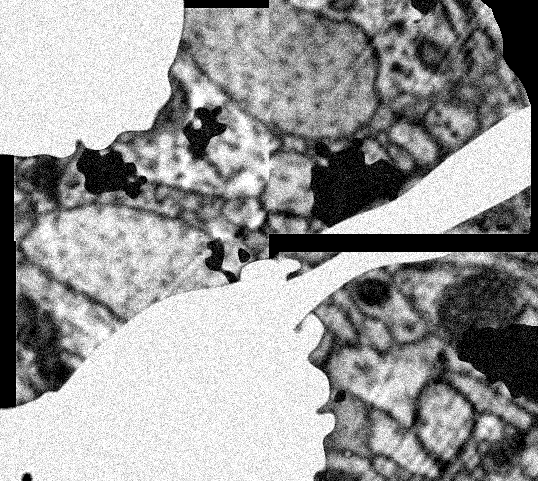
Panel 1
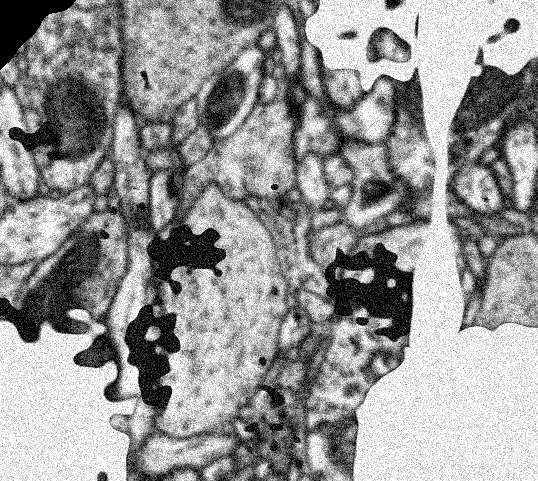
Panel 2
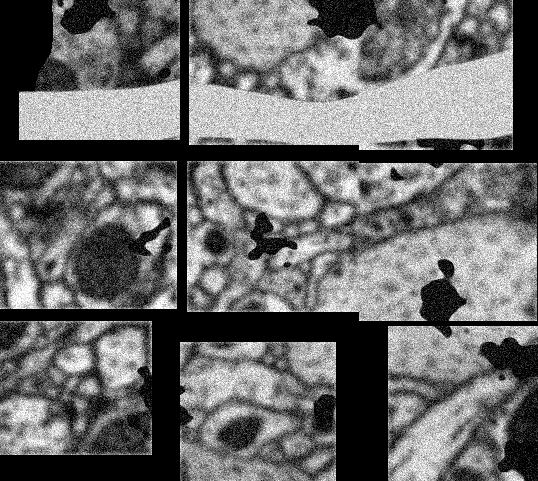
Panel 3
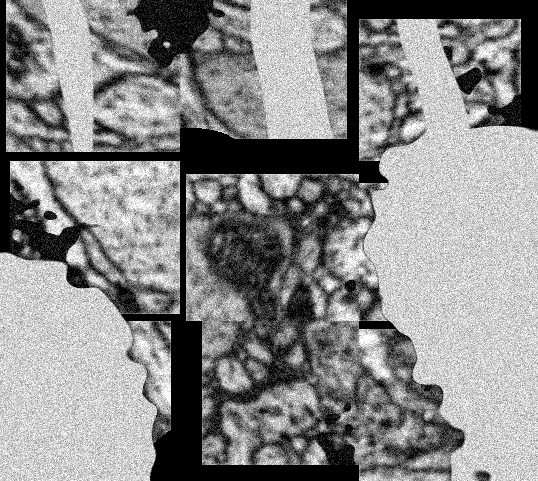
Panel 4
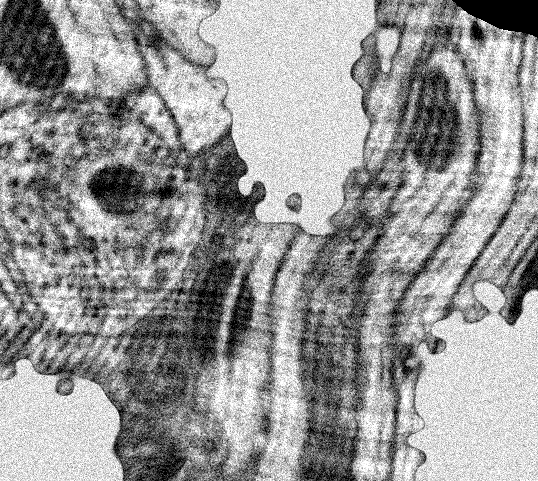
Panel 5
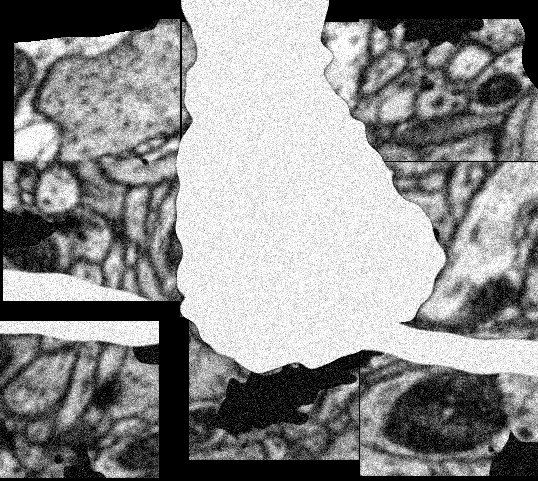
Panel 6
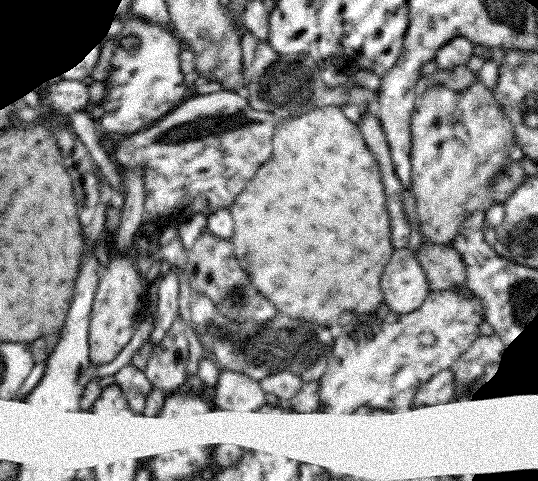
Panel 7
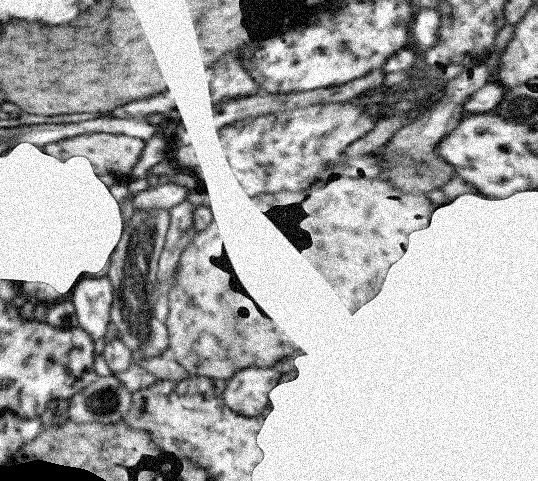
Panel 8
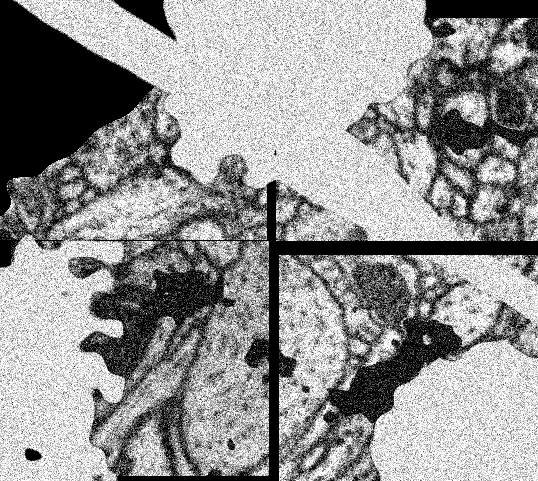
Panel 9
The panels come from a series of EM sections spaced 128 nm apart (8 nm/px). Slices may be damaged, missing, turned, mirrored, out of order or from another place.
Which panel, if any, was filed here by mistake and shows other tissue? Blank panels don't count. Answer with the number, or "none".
5

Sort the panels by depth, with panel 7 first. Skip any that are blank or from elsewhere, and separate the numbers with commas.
7, 8, 9, 6, 2, 1, 3, 4

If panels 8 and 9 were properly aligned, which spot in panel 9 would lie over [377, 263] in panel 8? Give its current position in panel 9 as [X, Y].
[217, 390]

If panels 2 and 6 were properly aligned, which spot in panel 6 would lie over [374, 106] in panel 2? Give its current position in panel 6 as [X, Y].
[59, 345]

